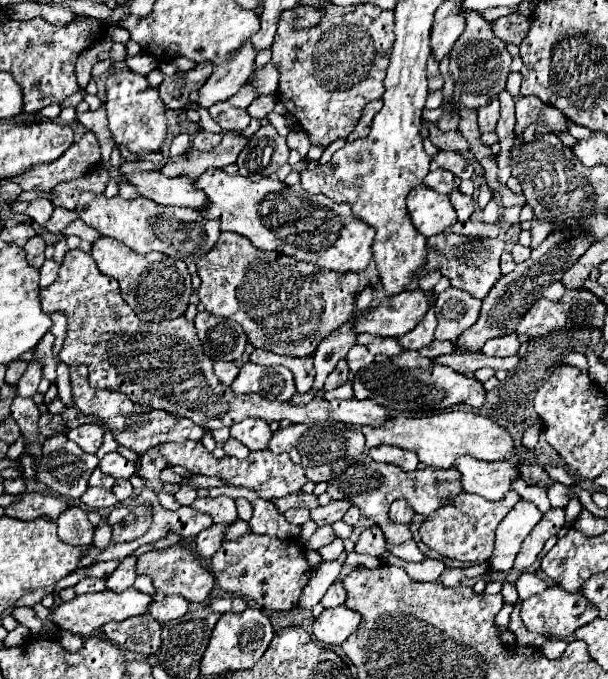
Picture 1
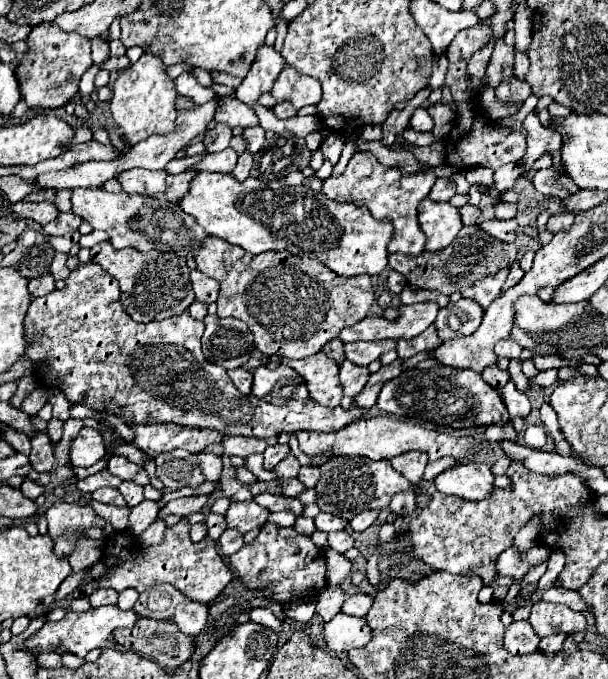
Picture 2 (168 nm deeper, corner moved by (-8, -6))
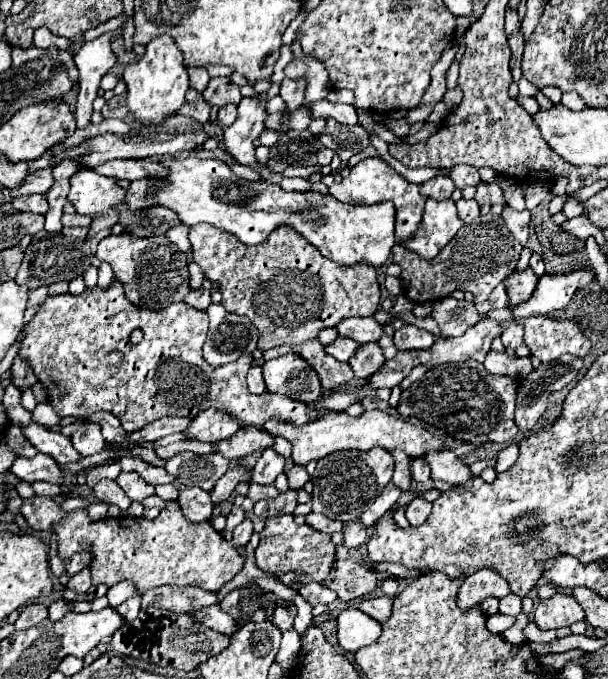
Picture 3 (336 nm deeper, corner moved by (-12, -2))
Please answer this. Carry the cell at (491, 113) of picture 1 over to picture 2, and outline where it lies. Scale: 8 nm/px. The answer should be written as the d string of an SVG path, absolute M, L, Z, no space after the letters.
M516 76L512 82L502 82L496 88L496 98L500 102L510 102L510 104L522 104L530 96L530 86L526 82L520 82Z

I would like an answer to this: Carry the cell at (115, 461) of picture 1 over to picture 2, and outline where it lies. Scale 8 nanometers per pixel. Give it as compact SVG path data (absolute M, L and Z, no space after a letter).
M110 456L110 460L108 460L108 472L112 476L118 476L122 480L132 480L132 482L142 484L142 486L146 486L150 482L146 470L142 466L138 466L138 464L132 464L124 456Z

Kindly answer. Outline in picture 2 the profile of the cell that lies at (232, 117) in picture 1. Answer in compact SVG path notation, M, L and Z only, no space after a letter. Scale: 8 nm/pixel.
M226 96L220 100L220 108L216 110L214 120L222 122L230 128L258 126L258 116L254 114L254 110L246 104L242 104L238 98L232 98L232 96Z

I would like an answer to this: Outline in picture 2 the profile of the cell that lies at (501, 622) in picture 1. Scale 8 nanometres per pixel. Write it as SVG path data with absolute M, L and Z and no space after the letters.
M528 620L512 622L504 632L504 648L510 654L530 654L536 652L540 636L534 632Z

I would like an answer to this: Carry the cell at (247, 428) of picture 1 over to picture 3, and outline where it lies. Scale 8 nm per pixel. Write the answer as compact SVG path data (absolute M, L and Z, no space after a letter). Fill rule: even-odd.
M242 428L232 438L226 438L216 444L216 450L222 450L224 458L242 458L248 456L260 448L268 448L274 444L274 436L268 436L268 432L258 428ZM222 446L222 448L220 448Z

